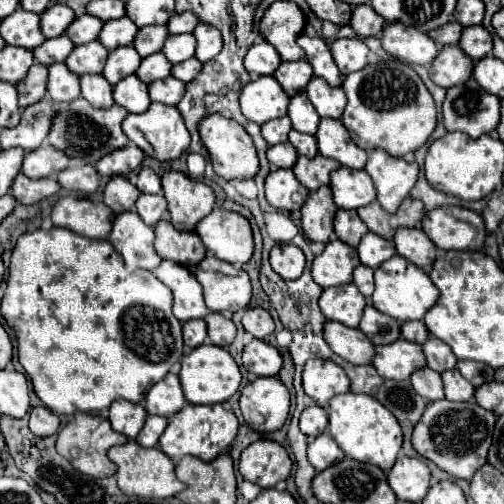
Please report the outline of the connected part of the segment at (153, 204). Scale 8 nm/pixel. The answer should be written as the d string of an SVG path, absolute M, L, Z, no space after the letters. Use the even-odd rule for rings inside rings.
M140 194L138 202L136 202L136 212L148 226L154 226L158 220L162 220L166 216L166 198L162 194L158 194L158 196Z

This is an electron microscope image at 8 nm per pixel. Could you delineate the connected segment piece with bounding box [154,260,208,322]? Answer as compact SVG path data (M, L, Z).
M162 260L154 274L172 290L172 312L180 322L204 318L208 308L202 298L202 286L198 286L198 280L184 266L170 260Z

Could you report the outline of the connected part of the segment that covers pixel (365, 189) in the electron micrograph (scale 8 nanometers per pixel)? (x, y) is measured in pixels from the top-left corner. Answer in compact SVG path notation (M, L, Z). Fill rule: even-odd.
M340 166L330 174L330 188L338 208L360 208L376 200L376 190L366 170L350 170Z

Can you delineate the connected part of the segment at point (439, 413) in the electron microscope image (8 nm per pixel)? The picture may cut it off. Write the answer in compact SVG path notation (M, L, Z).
M474 400L430 402L422 412L422 418L418 420L418 426L414 426L412 446L420 456L428 458L450 476L470 480L474 472L486 464L494 422L496 422L496 414L490 410L484 410Z

